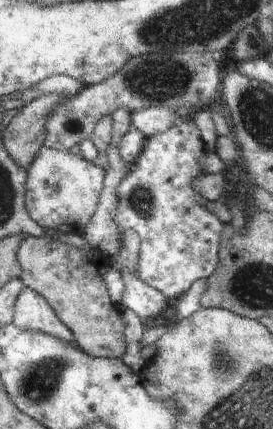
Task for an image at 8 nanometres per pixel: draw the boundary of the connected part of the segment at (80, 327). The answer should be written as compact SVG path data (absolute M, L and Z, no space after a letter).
M47 234L42 236L27 236L19 246L17 259L22 272L20 280L29 289L36 291L47 300L57 317L74 335L74 342L89 355L98 358L121 358L126 350L124 329L125 321L120 316L120 306L113 303L107 293L107 283L103 279L103 273L112 266L112 260L107 261L108 255L94 248L76 248L60 242Z

